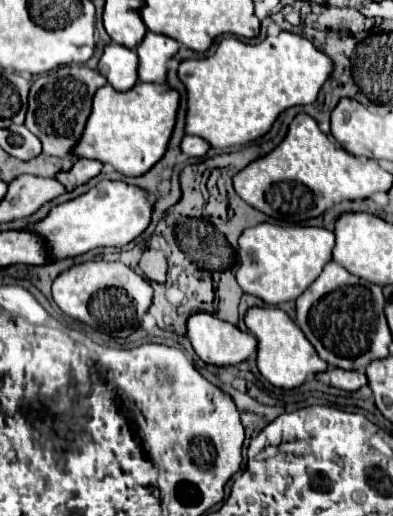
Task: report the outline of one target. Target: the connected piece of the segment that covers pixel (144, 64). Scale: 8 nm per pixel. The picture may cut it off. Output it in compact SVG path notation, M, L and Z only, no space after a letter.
M147 31L137 47L139 55L139 79L147 83L159 83L167 77L167 61L177 53L179 43L167 35Z

